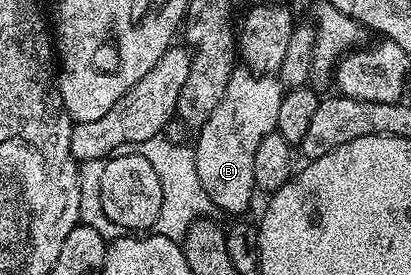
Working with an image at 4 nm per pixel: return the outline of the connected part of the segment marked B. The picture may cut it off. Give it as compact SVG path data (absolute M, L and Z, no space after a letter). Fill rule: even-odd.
M241 65L233 70L223 93L223 101L215 105L215 113L196 132L197 147L193 151L199 181L210 204L231 217L244 216L255 196L255 152L259 141L276 131L279 101L283 94L276 75L257 75Z

